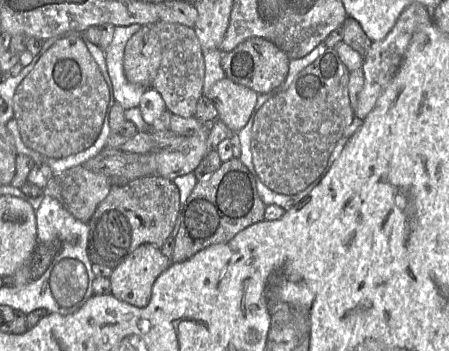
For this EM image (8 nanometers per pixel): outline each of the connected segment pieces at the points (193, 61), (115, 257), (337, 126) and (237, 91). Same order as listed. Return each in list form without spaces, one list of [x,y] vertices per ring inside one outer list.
[[[168,22],[154,25],[161,44],[161,63],[152,88],[160,93],[170,114],[195,117],[197,103],[203,96],[205,63],[194,28]]]
[[[144,176],[123,186],[112,186],[108,196],[98,205],[89,220],[88,255],[93,263],[116,268],[142,244],[150,243],[160,248],[171,235],[180,209],[180,192],[172,180],[161,176]]]
[[[327,47],[318,58],[297,73],[285,90],[276,89],[256,112],[252,126],[250,148],[256,174],[272,191],[294,195],[314,182],[327,166],[329,157],[355,115],[349,100],[350,71],[337,51]]]
[[[225,77],[212,86],[206,97],[210,98],[218,110],[218,119],[237,133],[248,123],[258,95],[254,90]]]

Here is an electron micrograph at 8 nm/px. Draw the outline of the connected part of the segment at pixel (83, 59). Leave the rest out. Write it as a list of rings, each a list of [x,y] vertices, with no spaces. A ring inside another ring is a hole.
[[[70,33],[55,40],[16,88],[14,118],[28,148],[47,158],[61,159],[96,142],[109,101],[108,86],[81,33]]]

